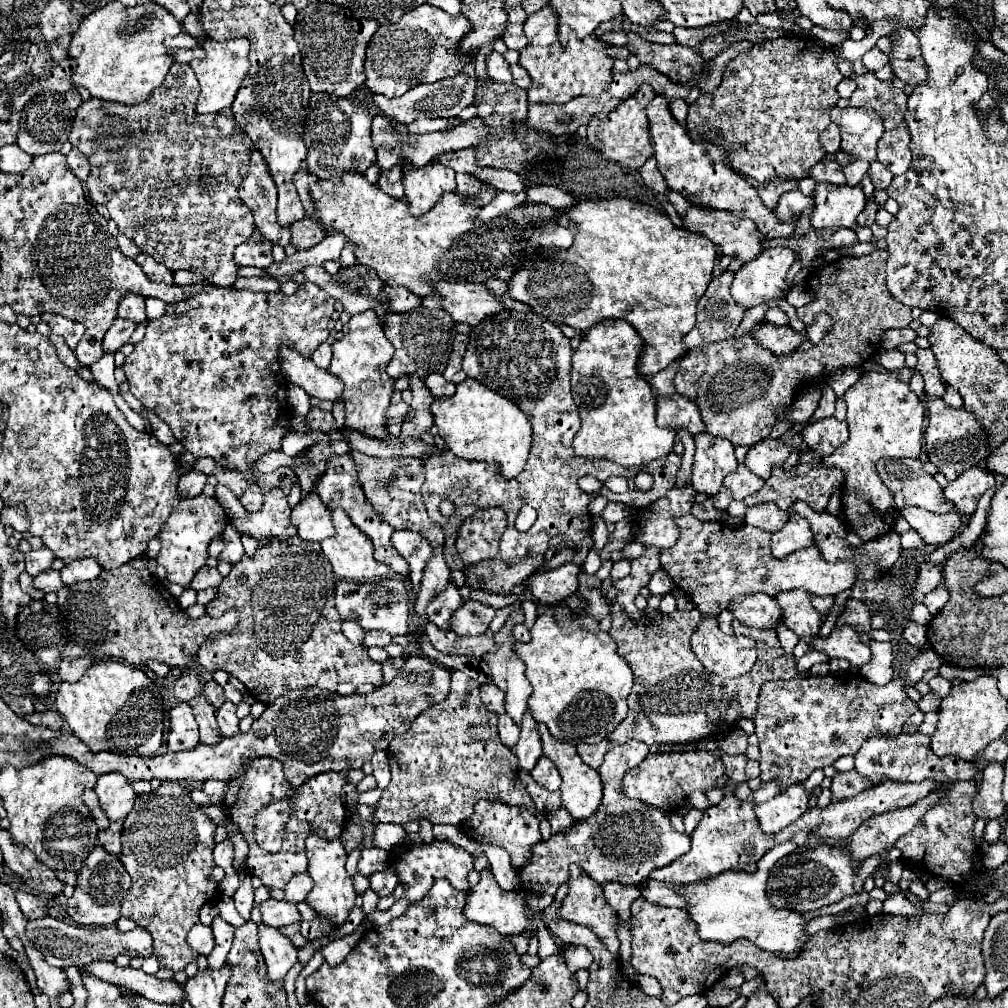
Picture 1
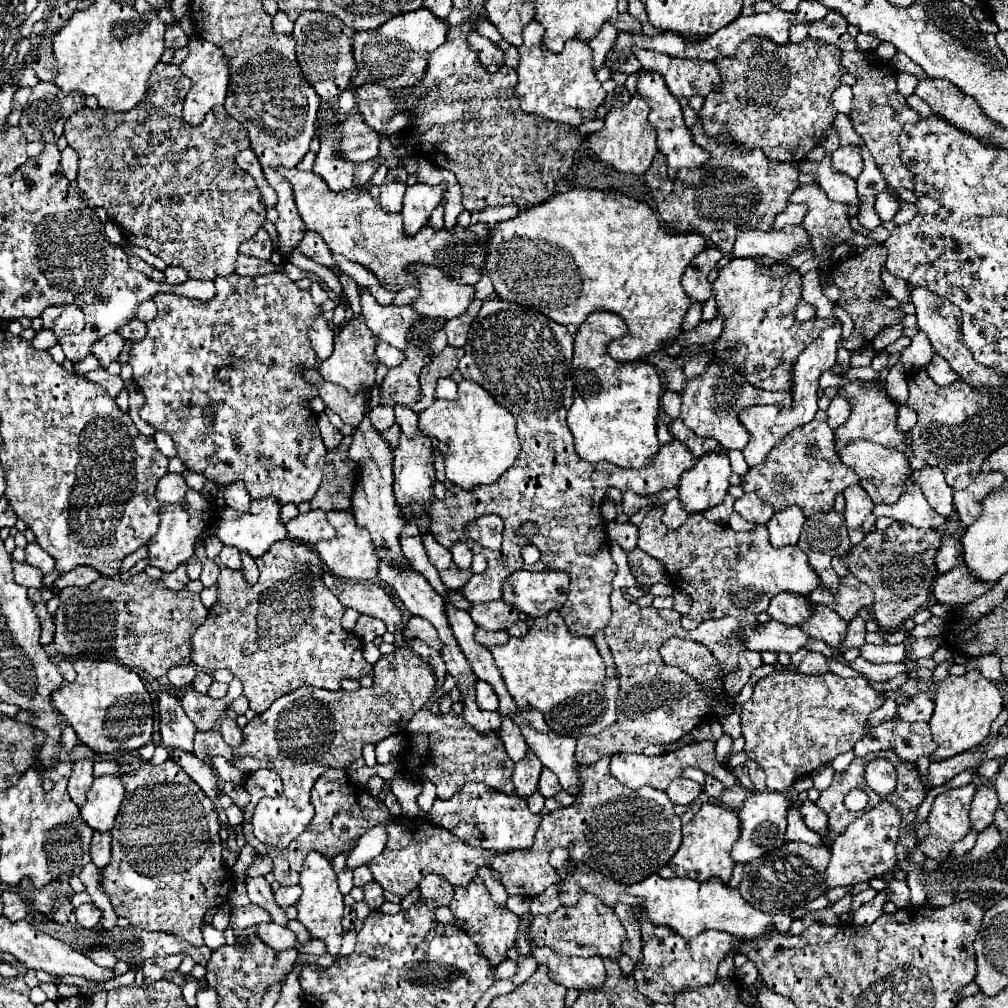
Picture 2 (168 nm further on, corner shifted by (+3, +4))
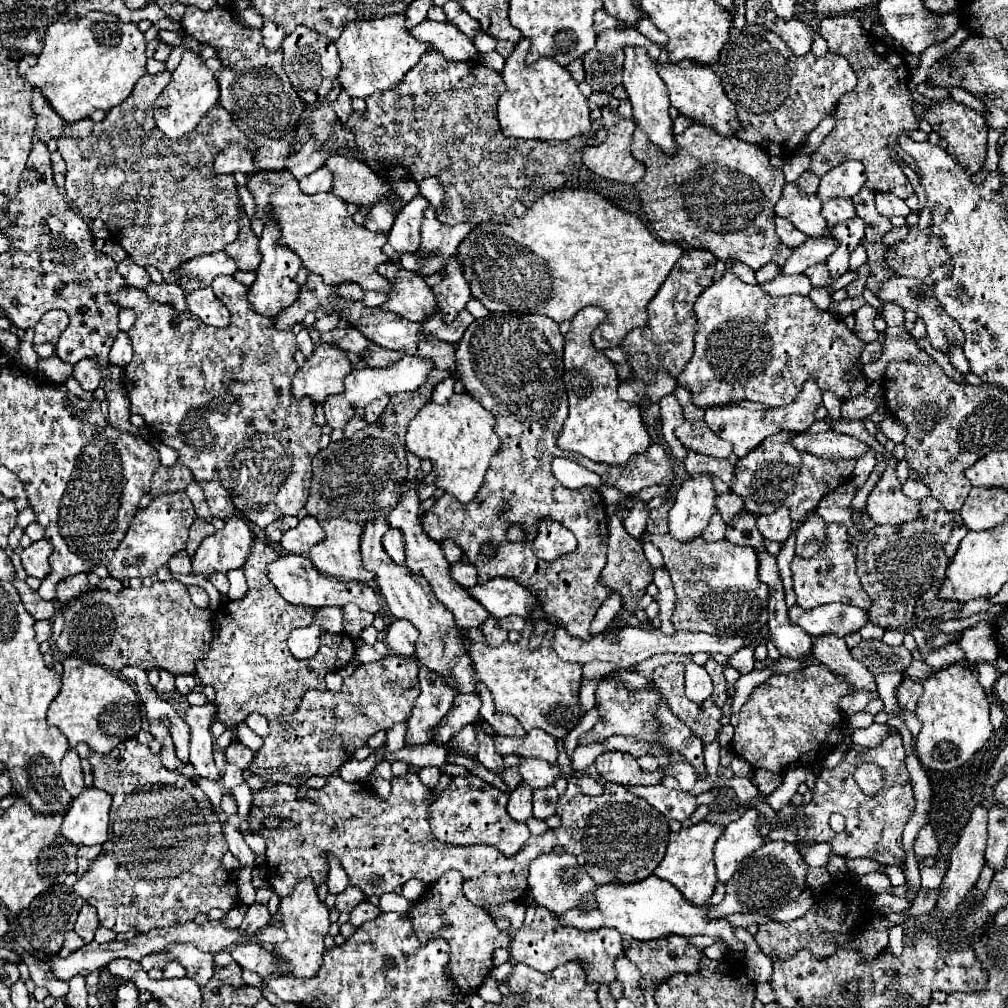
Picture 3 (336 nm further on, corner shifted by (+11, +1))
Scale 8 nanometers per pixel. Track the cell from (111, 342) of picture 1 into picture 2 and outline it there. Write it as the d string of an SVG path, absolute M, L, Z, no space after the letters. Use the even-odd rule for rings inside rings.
M113 333L113 335L107 335L107 337L103 337L101 341L93 343L91 353L99 359L101 367L103 367L103 369L107 369L107 367L109 367L109 363L117 359L117 355L121 353L121 349L123 349L121 337L119 337L117 333Z

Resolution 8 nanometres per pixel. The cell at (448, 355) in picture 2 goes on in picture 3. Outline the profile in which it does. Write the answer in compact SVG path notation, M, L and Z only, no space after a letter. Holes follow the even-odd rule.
M433 368L423 386L407 394L393 394L389 400L389 408L381 414L381 418L353 438L343 438L339 442L331 442L325 450L319 450L313 458L313 482L309 500L305 504L307 512L317 520L325 520L331 516L341 516L353 522L363 524L375 506L381 506L385 514L389 514L395 504L397 480L407 476L407 458L405 458L405 434L411 418L429 402L431 390L437 382L449 378L449 370Z

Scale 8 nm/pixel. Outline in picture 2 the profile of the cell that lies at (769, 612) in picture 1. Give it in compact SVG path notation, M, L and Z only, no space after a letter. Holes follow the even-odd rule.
M779 593L777 599L769 605L769 615L775 621L781 621L785 625L797 625L801 627L811 615L815 607L803 597L803 595L789 595L789 593Z

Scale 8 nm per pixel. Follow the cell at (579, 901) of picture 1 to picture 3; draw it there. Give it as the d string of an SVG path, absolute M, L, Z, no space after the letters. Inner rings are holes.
M536 906L535 920L531 922L531 926L525 926L515 934L509 946L509 954L513 962L523 962L539 972L549 972L569 960L581 960L589 964L591 982L611 984L615 980L613 962L617 956L623 954L623 944L621 944L621 934L617 930L601 928L601 930L585 932L577 928L567 928L555 920L553 912L543 906Z

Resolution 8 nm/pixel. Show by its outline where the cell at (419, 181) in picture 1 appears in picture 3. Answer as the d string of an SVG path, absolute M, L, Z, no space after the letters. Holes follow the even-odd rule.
M417 194L411 202L397 212L395 224L389 232L389 240L385 244L385 252L391 262L397 262L403 252L415 252L421 244L421 222L425 206L429 206L427 198Z

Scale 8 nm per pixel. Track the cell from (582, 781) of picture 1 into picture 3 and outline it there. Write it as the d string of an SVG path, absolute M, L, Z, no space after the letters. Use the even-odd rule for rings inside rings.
M531 730L525 738L509 738L509 736L497 736L495 738L495 748L501 756L507 754L521 754L521 756L535 756L551 766L557 764L557 738L551 734L545 734L543 730Z

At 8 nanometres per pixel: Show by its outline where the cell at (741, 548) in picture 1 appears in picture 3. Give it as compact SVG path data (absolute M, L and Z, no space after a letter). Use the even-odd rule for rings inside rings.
M645 532L639 542L651 542L663 554L665 568L671 574L677 594L675 612L671 616L671 622L677 630L747 636L765 626L769 586L761 584L757 578L757 552L751 546L737 546L725 538L711 544L701 536L689 542L677 542L671 534L649 532Z

